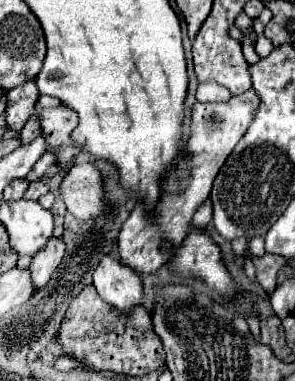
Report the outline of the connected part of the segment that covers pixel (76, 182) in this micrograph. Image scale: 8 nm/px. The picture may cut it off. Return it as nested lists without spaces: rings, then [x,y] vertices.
[[[74,164],[60,182],[60,198],[68,212],[80,220],[108,212],[102,202],[102,178],[94,164]]]

